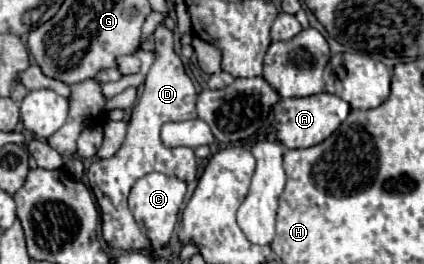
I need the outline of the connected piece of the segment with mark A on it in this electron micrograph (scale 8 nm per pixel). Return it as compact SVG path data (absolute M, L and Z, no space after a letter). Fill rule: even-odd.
M320 92L306 98L282 98L274 106L274 118L276 118L276 138L286 148L310 148L326 140L348 116L350 106L340 100L336 94Z

